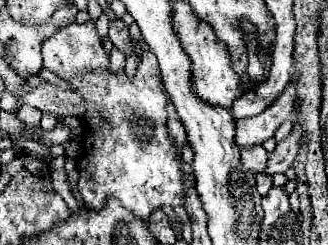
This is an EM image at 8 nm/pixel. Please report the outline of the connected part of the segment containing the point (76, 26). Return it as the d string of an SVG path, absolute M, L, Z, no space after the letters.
M93 21L87 23L71 23L61 27L55 35L47 39L41 47L43 67L55 73L59 79L71 85L75 93L85 99L83 121L87 121L87 129L83 133L83 157L79 157L79 193L85 205L99 209L109 197L117 197L123 207L131 209L137 217L149 219L153 209L163 205L185 207L185 173L181 169L181 159L175 151L175 139L167 131L167 97L161 89L159 65L153 51L143 51L141 63L133 77L125 71L111 73L109 71L109 53L103 49L103 41L95 29Z

